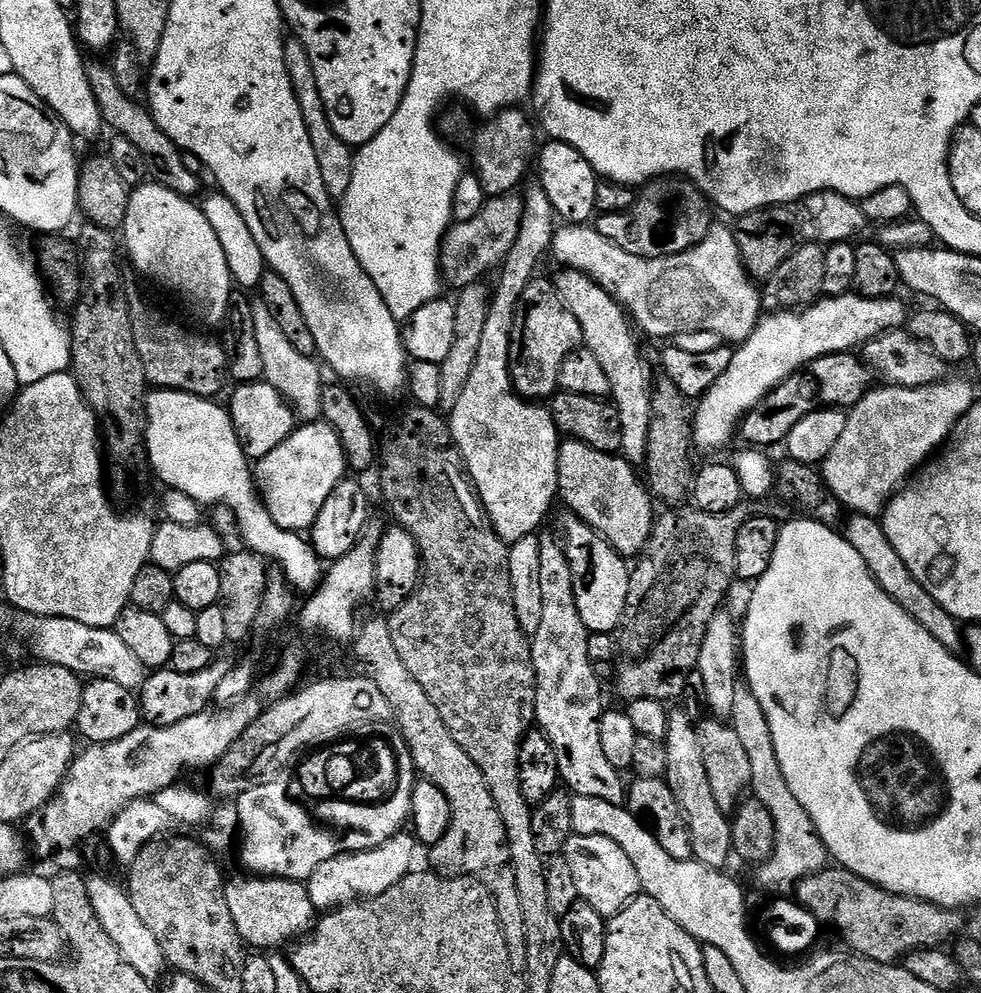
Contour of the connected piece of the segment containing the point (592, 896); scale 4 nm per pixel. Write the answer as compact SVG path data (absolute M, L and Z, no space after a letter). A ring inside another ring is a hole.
M574 834L570 842L566 842L562 858L570 862L570 870L574 873L580 899L594 906L594 910L598 910L598 914L605 918L618 915L626 905L641 895L638 870L634 862L630 862L630 854L626 854L626 850L622 850L622 846L618 846L618 842L608 836Z

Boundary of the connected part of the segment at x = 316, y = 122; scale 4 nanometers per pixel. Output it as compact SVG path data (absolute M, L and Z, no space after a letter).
M295 38L285 39L284 57L294 94L298 98L298 106L302 110L302 118L306 122L306 130L310 134L310 146L314 146L314 154L318 158L318 170L322 170L322 182L326 182L329 196L342 198L346 190L350 190L350 178L354 178L353 145L342 142L342 138L334 134L334 126L330 126L322 94L318 94L318 78L314 78L314 66L310 62L306 46L302 46L302 42Z

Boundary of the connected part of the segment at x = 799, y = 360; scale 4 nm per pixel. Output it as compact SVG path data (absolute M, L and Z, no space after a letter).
M849 294L846 296L824 296L815 304L808 305L807 308L799 310L785 310L783 312L773 312L761 315L756 324L755 330L746 338L744 343L733 351L730 358L730 367L705 396L699 397L694 408L694 444L700 448L724 448L731 442L732 436L737 435L744 415L766 394L770 394L786 378L790 378L795 372L806 367L810 362L814 362L823 356L833 356L836 352L848 352L859 349L861 346L873 340L876 336L881 336L884 332L889 332L895 328L904 328L909 319L910 312L904 309L904 304L900 298L889 298L887 300L871 300L865 296Z

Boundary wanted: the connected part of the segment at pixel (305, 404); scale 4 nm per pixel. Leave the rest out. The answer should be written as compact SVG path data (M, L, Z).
M259 302L252 304L252 317L254 318L254 338L258 338L258 350L262 353L262 370L264 371L262 379L270 386L277 388L288 399L296 412L297 421L319 421L322 394L326 383L326 377L320 373L321 365L313 357L302 354L294 347L290 338L282 334L278 322L274 322L274 314L270 314L270 310L266 310L264 304Z

